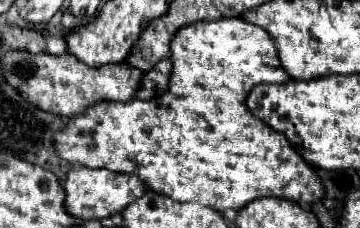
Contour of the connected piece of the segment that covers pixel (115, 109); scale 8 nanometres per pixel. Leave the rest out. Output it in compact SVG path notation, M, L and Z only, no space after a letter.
M222 18L212 22L194 22L182 26L170 42L172 74L168 92L152 100L110 102L100 100L86 112L70 118L64 130L56 132L54 150L70 162L86 168L108 168L120 174L134 174L154 192L176 202L198 202L218 212L228 208L240 210L248 202L262 196L286 200L302 200L302 204L318 202L324 194L322 184L310 164L304 162L298 150L290 146L284 134L274 132L264 122L250 124L250 112L244 106L248 90L256 84L284 84L292 78L282 70L272 38L260 28L242 18Z

